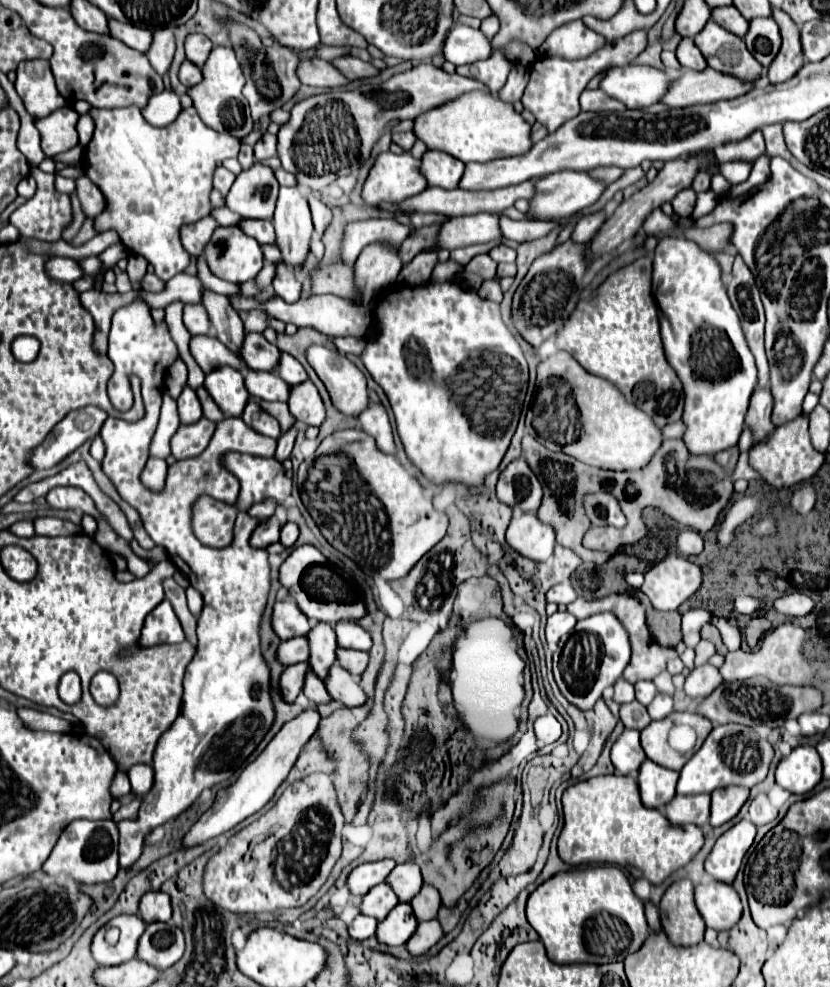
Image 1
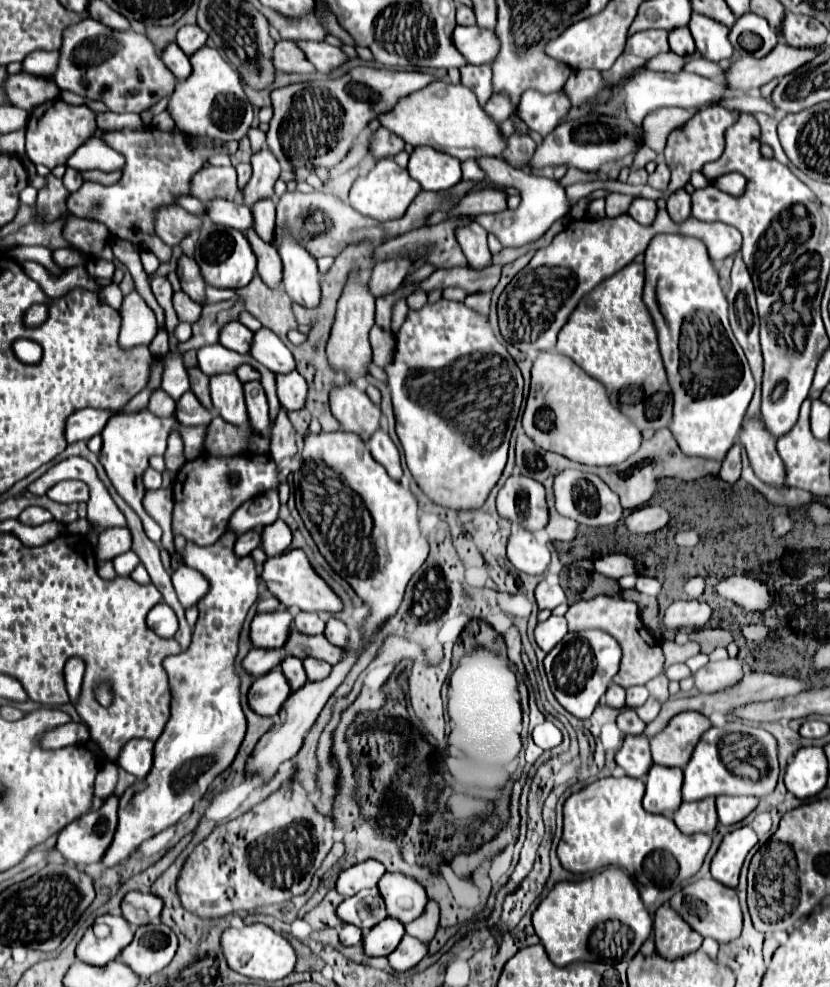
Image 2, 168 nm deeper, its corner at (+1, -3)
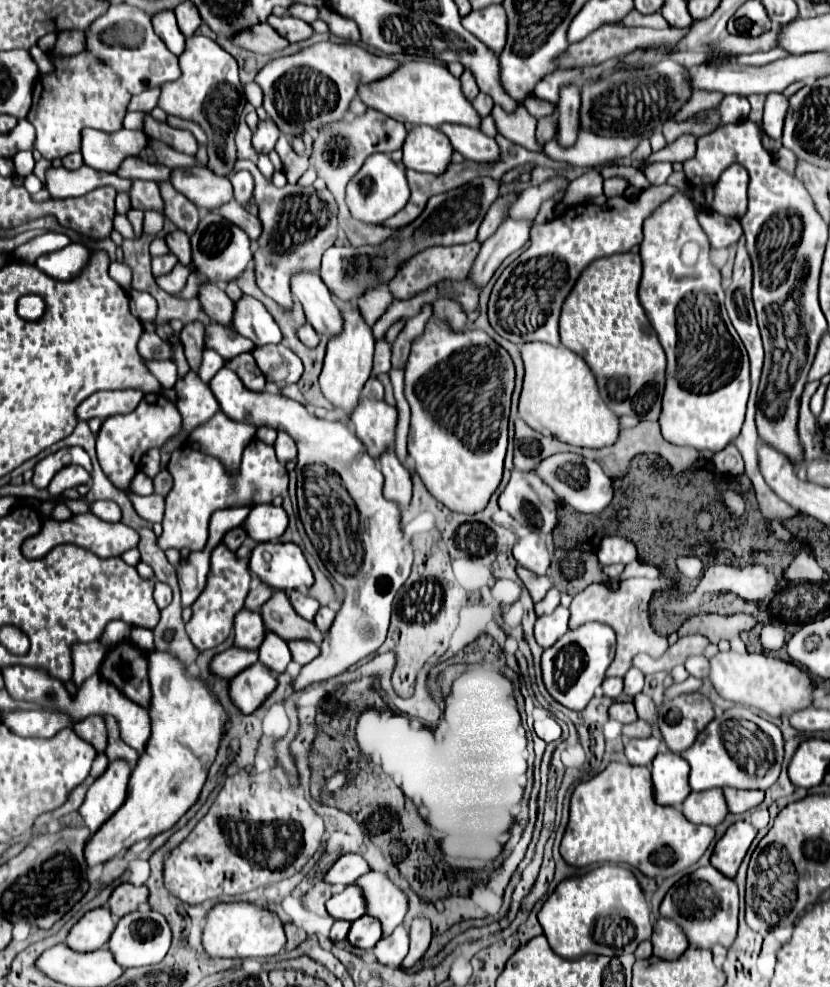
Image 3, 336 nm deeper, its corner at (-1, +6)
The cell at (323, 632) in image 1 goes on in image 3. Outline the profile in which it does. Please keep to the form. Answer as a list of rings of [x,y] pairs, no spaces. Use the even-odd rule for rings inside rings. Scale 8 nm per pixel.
[[[304,590],[288,592],[288,596],[290,596],[290,602],[294,604],[294,610],[296,610],[302,618],[306,618],[306,620],[314,620],[314,616],[316,616],[320,604],[318,604],[312,596],[308,596]]]

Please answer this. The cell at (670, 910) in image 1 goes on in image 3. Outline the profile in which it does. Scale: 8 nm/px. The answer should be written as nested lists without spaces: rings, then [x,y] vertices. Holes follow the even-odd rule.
[[[658,918],[652,934],[654,956],[662,960],[676,960],[688,948],[684,930],[670,918]]]

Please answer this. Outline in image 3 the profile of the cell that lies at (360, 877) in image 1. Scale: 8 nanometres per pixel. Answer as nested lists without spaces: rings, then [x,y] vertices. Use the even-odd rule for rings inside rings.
[[[344,854],[326,872],[324,880],[330,882],[332,886],[340,886],[342,888],[342,886],[354,884],[366,872],[370,872],[370,864],[362,856],[358,856],[358,854]]]

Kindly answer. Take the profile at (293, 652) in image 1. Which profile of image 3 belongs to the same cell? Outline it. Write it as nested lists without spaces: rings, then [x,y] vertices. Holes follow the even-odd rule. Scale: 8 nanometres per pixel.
[[[228,648],[226,652],[214,656],[212,672],[222,678],[234,678],[256,662],[258,662],[258,652],[242,650],[242,648]]]

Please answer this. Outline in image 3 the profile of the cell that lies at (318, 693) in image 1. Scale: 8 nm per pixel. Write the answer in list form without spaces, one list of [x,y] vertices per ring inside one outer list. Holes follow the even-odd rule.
[[[270,632],[270,636],[266,636],[258,654],[260,654],[260,662],[266,664],[274,674],[286,672],[288,664],[292,662],[288,644],[280,636],[274,636],[274,632]]]

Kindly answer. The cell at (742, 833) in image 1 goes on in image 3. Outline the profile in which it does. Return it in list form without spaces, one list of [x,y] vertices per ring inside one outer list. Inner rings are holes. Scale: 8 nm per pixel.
[[[748,820],[732,824],[726,830],[726,834],[716,842],[714,854],[710,858],[712,866],[718,868],[724,876],[734,878],[754,838],[756,838],[756,828]]]

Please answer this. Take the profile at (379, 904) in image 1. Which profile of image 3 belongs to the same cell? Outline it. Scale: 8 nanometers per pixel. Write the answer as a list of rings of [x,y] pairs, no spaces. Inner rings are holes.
[[[350,884],[342,892],[332,894],[332,898],[326,902],[326,910],[336,920],[348,920],[348,922],[358,920],[368,912],[362,888],[356,884]]]

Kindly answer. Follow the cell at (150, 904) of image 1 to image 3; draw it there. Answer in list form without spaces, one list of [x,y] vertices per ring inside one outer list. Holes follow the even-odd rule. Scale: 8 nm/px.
[[[120,884],[112,896],[110,896],[110,910],[116,918],[122,918],[134,910],[138,910],[140,904],[148,902],[148,888],[146,886],[134,886],[134,884]]]

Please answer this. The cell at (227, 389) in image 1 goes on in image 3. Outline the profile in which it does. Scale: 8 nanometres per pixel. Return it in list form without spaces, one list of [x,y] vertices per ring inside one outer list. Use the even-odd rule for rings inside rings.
[[[224,366],[218,370],[218,374],[210,380],[210,390],[214,392],[220,410],[226,412],[232,420],[246,420],[254,426],[272,426],[276,430],[286,430],[294,442],[296,442],[298,454],[296,469],[305,469],[310,464],[326,464],[326,466],[312,466],[312,472],[322,474],[316,478],[322,478],[322,516],[334,516],[334,524],[320,522],[320,512],[306,512],[308,508],[306,498],[300,496],[300,518],[306,528],[308,538],[312,540],[318,556],[326,564],[328,572],[334,576],[336,582],[340,582],[346,590],[346,598],[342,608],[336,614],[336,620],[326,634],[326,640],[320,646],[320,656],[314,658],[310,664],[306,664],[300,674],[292,680],[294,690],[304,690],[310,684],[324,682],[332,676],[338,676],[346,672],[352,664],[360,662],[368,654],[376,652],[380,644],[386,638],[390,614],[392,614],[392,600],[400,586],[406,582],[412,570],[414,562],[414,548],[412,542],[404,536],[402,530],[402,514],[396,502],[386,500],[382,494],[384,488],[384,476],[378,468],[378,462],[366,452],[364,444],[358,440],[358,436],[340,422],[328,422],[320,420],[314,414],[310,414],[302,404],[282,396],[282,394],[268,394],[268,392],[248,392],[238,378],[234,370]],[[332,470],[340,474],[342,484],[354,496],[354,502],[358,504],[358,524],[354,528],[344,526],[344,514],[338,510],[338,502],[334,498],[332,490]],[[362,526],[366,530],[366,544],[362,544]]]

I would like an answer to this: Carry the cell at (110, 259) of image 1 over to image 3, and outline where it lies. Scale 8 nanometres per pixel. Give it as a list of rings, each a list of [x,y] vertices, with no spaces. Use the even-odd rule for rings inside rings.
[[[112,262],[110,264],[110,276],[122,286],[130,290],[130,280],[132,280],[132,270],[124,262]]]

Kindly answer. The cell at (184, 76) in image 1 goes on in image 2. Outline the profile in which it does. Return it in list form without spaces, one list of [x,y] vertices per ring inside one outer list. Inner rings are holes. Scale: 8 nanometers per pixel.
[[[172,41],[162,49],[162,61],[166,63],[166,67],[178,77],[178,79],[186,79],[192,73],[190,67],[190,59],[188,55]]]

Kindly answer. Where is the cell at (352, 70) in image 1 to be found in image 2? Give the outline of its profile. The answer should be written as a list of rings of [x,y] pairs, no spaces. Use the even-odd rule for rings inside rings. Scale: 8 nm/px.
[[[296,41],[296,45],[304,51],[308,61],[312,61],[312,65],[324,75],[332,73],[334,67],[338,67],[338,65],[342,65],[346,61],[346,55],[338,47],[332,47],[332,45],[324,43],[324,41],[320,41],[320,43]]]

